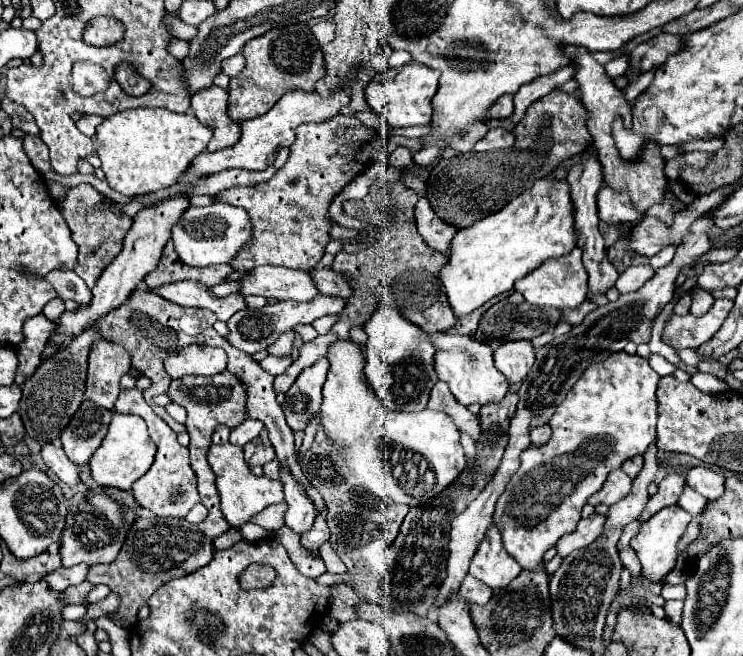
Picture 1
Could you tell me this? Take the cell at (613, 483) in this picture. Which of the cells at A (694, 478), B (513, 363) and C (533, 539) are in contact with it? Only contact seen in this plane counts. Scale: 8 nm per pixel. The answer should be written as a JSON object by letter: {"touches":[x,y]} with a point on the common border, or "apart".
{"A":"apart","B":"apart","C":{"touches":[603,483]}}

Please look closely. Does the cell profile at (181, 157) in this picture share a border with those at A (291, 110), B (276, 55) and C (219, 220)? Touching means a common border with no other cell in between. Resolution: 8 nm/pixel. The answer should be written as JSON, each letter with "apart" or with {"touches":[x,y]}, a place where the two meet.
{"A":{"touches":[193,161]},"B":"apart","C":"apart"}

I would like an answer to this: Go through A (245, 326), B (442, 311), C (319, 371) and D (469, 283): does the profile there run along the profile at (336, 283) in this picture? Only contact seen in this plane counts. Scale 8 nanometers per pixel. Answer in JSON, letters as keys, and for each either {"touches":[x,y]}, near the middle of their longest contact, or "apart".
{"A":{"touches":[332,295]},"B":{"touches":[347,278]},"C":"apart","D":"apart"}

